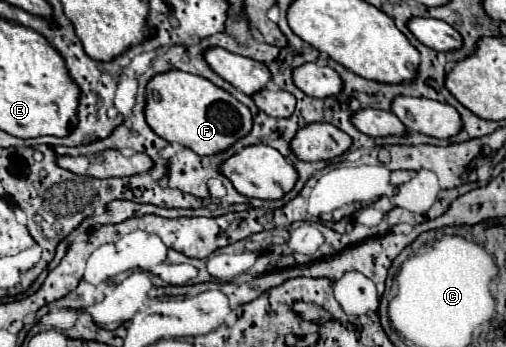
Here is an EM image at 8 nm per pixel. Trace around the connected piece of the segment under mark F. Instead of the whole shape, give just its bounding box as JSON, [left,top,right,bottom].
[144,70,252,156]

